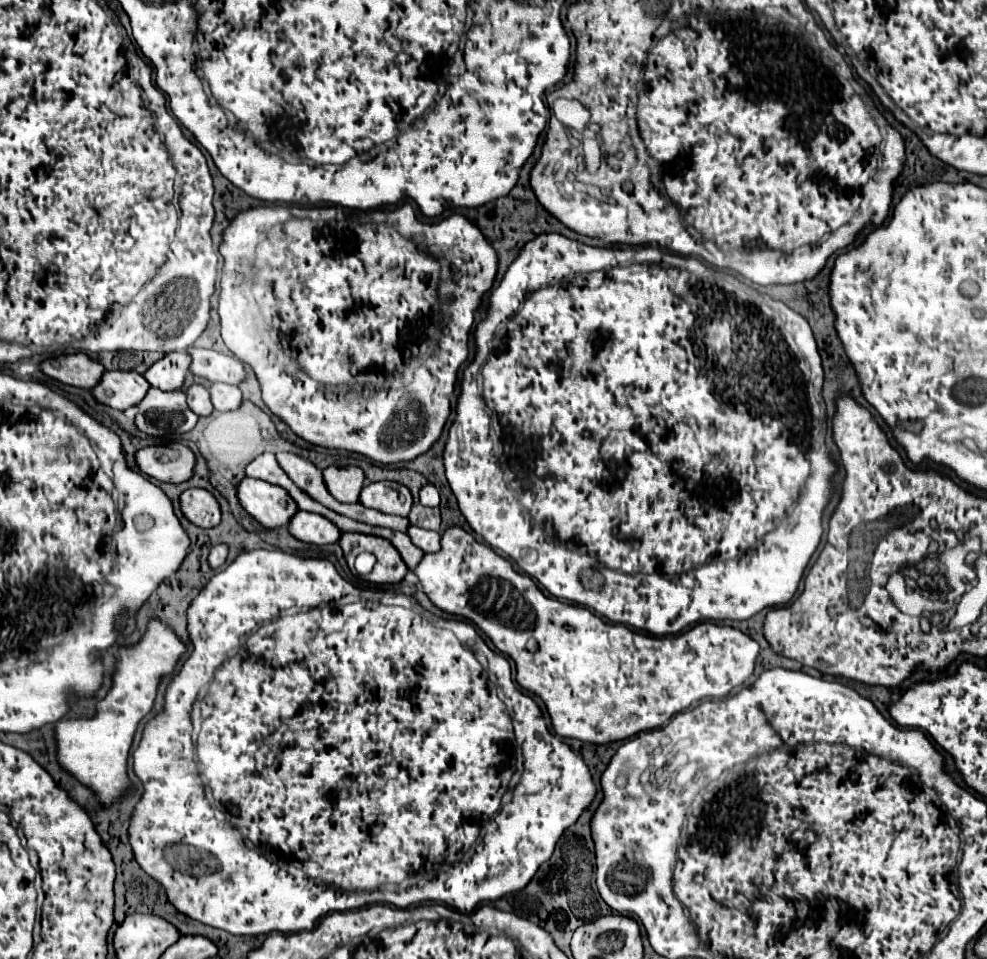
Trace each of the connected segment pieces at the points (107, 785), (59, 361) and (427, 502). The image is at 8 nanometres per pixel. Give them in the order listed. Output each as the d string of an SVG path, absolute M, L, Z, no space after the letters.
M152 620L140 644L120 650L112 688L98 704L98 714L90 720L62 720L56 724L58 762L82 784L90 786L104 806L110 806L128 792L126 758L132 736L138 722L152 710L160 676L172 672L182 652L184 644L178 640L178 636L160 620Z
M78 352L78 354L62 354L42 362L42 372L62 384L78 388L94 388L102 380L106 368L100 362L92 360L90 356Z
M426 484L420 490L420 504L422 506L438 506L440 504L440 494L438 494L434 484Z

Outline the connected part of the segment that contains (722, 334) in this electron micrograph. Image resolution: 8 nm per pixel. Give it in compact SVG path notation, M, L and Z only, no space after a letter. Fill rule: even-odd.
M540 234L520 250L500 286L490 294L486 316L474 330L474 348L474 360L464 368L456 418L444 446L446 478L472 530L490 546L516 560L516 564L550 594L592 608L610 622L630 624L654 636L678 634L706 620L748 620L764 608L784 606L792 600L820 544L824 532L822 516L832 498L832 476L838 472L824 440L828 428L822 398L824 376L812 376L812 370L822 370L822 360L812 328L804 316L784 302L754 290L736 276L690 256L662 254L652 246L632 250L600 248L562 234ZM726 278L734 278L734 294L738 294L734 310L726 310L726 294L730 294ZM586 420L590 424L590 438L566 440L566 430L584 430Z

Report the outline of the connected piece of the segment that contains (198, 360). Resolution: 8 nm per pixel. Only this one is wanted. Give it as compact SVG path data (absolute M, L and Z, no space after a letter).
M188 348L192 356L190 372L212 382L226 382L226 384L240 384L246 380L244 364L232 356L218 354L214 350L200 350Z

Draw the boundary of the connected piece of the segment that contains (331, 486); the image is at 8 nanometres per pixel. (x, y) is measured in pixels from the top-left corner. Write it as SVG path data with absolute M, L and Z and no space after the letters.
M328 466L324 470L326 488L340 502L358 502L360 492L364 488L366 474L360 466Z

